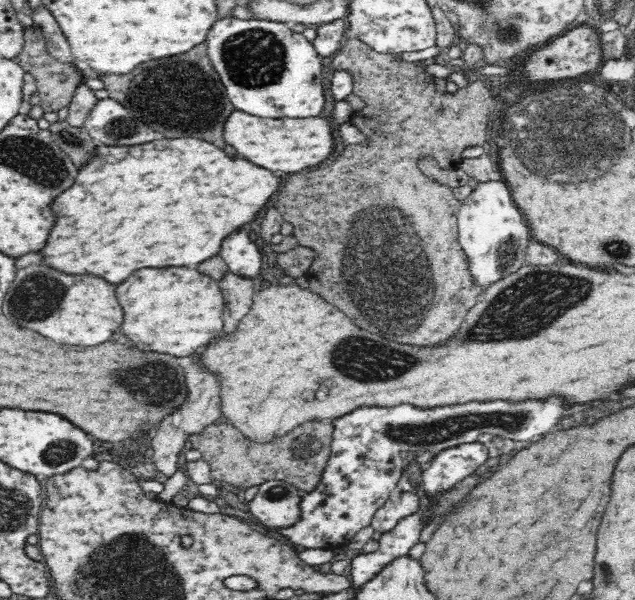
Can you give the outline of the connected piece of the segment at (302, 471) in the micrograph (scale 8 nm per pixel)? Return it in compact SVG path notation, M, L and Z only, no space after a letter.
M214 422L204 426L200 434L188 434L186 438L203 454L210 465L210 478L232 484L239 489L260 486L266 481L288 481L307 493L316 490L322 482L324 471L331 458L333 428L322 422L304 422L284 436L276 436L270 442L254 442L244 436L232 422Z

